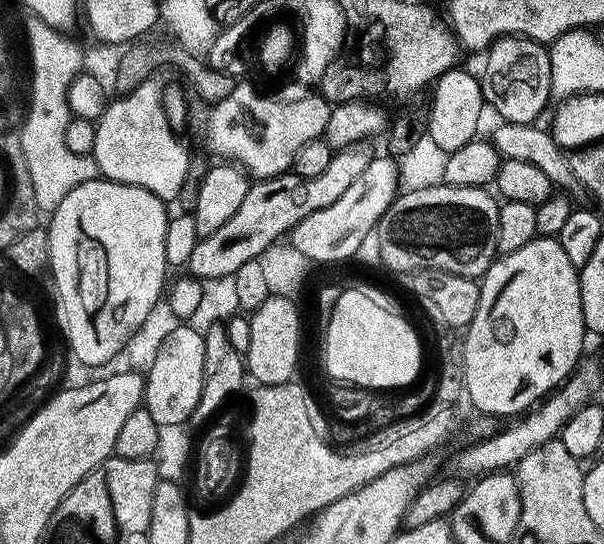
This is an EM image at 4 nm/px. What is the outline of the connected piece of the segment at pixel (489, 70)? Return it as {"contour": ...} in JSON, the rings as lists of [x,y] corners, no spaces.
{"contour":[[[502,36],[491,48],[487,49],[488,61],[484,64],[484,76],[479,77],[480,89],[484,95],[485,105],[492,108],[501,117],[501,121],[509,124],[536,124],[543,114],[548,100],[553,99],[552,79],[550,78],[549,49],[536,40],[528,40],[525,36]]]}

